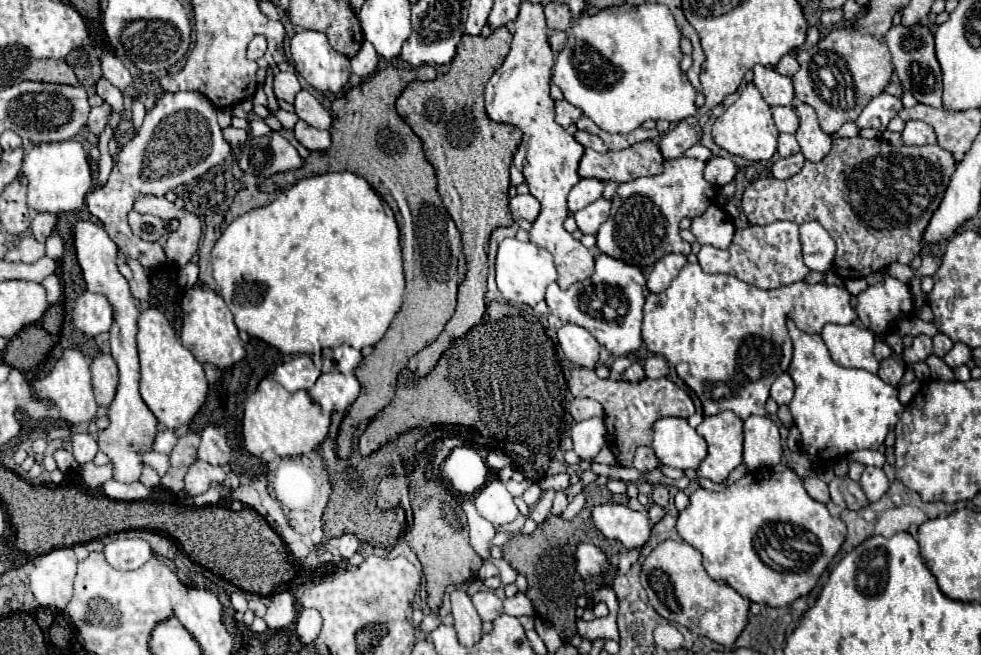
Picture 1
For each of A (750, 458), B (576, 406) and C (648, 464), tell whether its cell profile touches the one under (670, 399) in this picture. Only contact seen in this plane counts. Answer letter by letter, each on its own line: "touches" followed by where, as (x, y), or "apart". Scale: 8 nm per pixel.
A: apart
B: touches (595, 400)
C: touches (635, 451)

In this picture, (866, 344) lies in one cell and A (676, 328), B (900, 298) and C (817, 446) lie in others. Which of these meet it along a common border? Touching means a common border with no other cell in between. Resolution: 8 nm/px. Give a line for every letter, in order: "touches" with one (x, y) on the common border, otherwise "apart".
A: touches (837, 323)
B: touches (867, 328)
C: touches (840, 364)

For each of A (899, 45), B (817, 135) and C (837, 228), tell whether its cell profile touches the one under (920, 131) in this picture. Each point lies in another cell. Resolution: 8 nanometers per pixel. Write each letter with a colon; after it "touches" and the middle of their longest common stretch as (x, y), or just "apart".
A: apart
B: apart
C: touches (919, 145)

